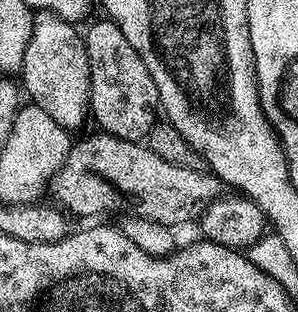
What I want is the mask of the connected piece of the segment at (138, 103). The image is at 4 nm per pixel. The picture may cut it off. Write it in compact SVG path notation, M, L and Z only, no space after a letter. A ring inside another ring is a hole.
M101 19L101 21L94 22L89 27L88 33L86 29L83 39L86 55L90 59L90 99L88 103L91 120L93 122L96 120L100 124L97 126L112 137L143 142L147 138L148 132L156 126L162 113L158 87L154 87L154 75L150 75L150 67L146 67L146 63L142 63L142 55L138 55L138 51L134 51L134 47L130 47L126 35L122 35L120 28L110 20Z

